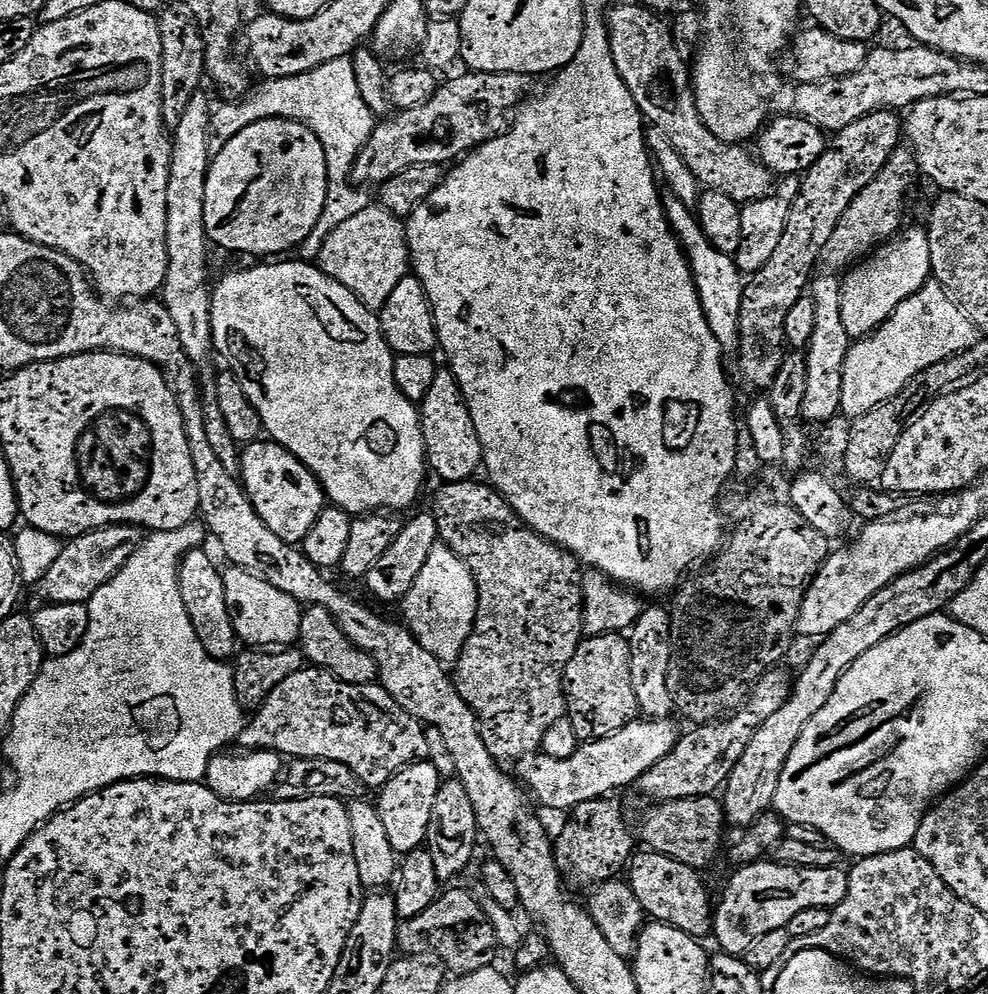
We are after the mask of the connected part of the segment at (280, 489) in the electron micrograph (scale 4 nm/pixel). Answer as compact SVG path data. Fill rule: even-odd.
M264 438L255 440L241 451L240 466L244 489L255 505L256 513L260 515L262 522L266 522L266 526L270 526L270 530L274 530L274 534L278 534L278 538L282 538L287 544L299 545L303 542L306 534L310 534L310 526L314 526L314 522L326 507L324 490L320 487L317 477L298 457L290 454L290 450Z

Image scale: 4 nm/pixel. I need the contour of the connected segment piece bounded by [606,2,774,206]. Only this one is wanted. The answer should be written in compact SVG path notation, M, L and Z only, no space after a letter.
M636 2L636 4L620 4L609 16L607 14L606 27L610 34L610 50L614 58L614 66L618 66L618 74L622 82L626 82L626 90L634 94L634 102L645 121L651 127L662 130L666 138L670 138L670 146L674 146L674 150L682 154L682 162L690 166L690 174L694 174L698 183L705 189L726 194L726 198L741 206L752 200L771 196L774 191L774 173L764 165L760 157L749 149L748 153L744 144L726 143L725 140L714 135L700 120L700 115L696 113L696 94L693 81L690 79L690 68L674 46L669 21L652 9L645 8L643 3Z

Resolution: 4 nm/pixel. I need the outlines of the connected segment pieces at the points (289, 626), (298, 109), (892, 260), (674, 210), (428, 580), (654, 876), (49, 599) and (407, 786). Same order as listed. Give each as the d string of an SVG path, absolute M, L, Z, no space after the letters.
M229 567L224 572L226 606L232 615L237 641L252 650L283 650L300 639L302 605L299 600L282 594L262 578L241 568Z
M345 58L326 62L306 74L277 80L263 79L260 82L262 84L250 90L245 97L224 102L228 104L222 105L220 109L217 107L212 114L211 136L208 140L212 154L219 152L224 144L230 142L230 138L242 134L246 126L263 120L297 120L322 142L328 167L328 193L318 226L310 230L298 249L299 255L308 262L319 257L332 231L370 205L370 199L364 193L367 191L361 190L352 181L352 167L356 165L358 154L362 146L366 146L378 120L372 115L370 106L363 101L352 63L351 59Z
M923 227L903 229L902 234L877 248L875 253L860 261L840 281L842 294L842 326L850 338L871 336L886 323L906 298L910 298L932 276L930 238Z
M671 194L665 195L663 201L668 224L688 258L694 286L698 290L698 298L702 302L702 310L706 314L706 322L710 326L714 338L718 338L720 350L725 357L735 357L740 351L740 311L746 287L745 273L741 272L735 259L729 253L718 250L708 241L697 215L689 205L683 204L677 196Z
M437 542L434 550L430 550L430 558L426 558L426 566L422 566L422 574L418 574L418 582L414 582L404 597L402 607L406 627L416 641L445 665L455 665L470 638L472 623L476 621L476 580L453 552Z
M651 850L637 851L626 872L627 883L632 885L638 902L642 902L645 913L653 921L705 938L714 932L714 899L708 893L707 882L700 876L703 875L690 865Z
M111 524L105 528L94 528L81 536L73 536L61 547L58 558L54 558L54 566L46 570L46 574L38 581L41 601L48 604L85 604L93 594L106 586L114 574L130 562L146 539L145 533L134 524Z
M417 762L409 764L379 789L379 814L383 825L386 826L390 846L397 854L407 854L416 848L425 847L430 818L441 783L440 772L432 765L432 762Z

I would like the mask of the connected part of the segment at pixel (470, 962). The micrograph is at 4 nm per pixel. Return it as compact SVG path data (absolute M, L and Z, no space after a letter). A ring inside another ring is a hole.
M452 888L441 891L440 896L422 914L403 921L398 928L398 948L405 956L431 956L439 958L446 965L447 971L453 977L469 976L483 968L491 968L497 963L495 928L483 912L483 906L479 899L472 897L464 888Z

